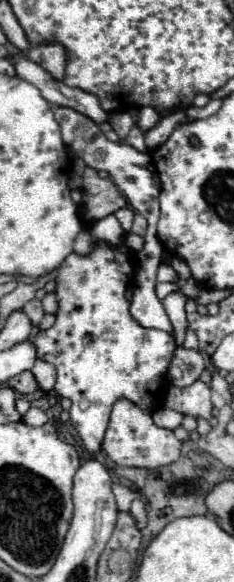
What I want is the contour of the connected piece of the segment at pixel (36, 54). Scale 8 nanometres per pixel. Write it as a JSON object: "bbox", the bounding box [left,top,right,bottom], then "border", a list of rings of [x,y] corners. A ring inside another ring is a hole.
{"bbox":[26,44,66,80],"border":[[[42,44],[42,46],[32,46],[30,52],[26,54],[28,60],[40,64],[44,70],[48,70],[56,80],[64,78],[64,68],[66,68],[66,54],[60,44]]]}

